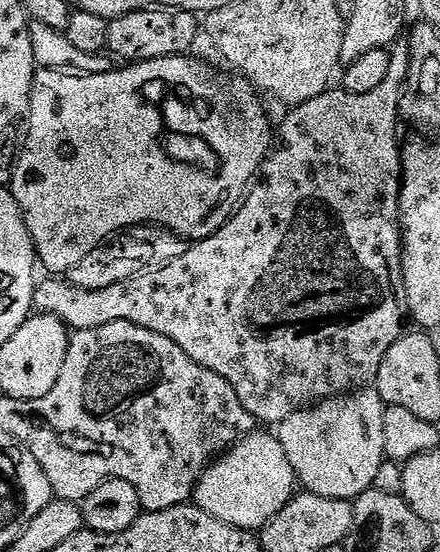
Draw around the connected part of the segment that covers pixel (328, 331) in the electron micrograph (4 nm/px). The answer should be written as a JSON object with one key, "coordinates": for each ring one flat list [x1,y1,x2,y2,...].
{"coordinates":[[408,39,398,40,388,49,388,54,387,78,383,78,382,84,375,86,375,90,370,90,368,94,330,90,319,94,319,98,311,98,311,102,296,105,290,111,293,113,282,122,281,132,279,128,279,143,265,157,265,163,262,164,255,183,250,187,237,211,218,232,205,240,190,243,183,258,175,258,175,262,165,264,162,268,154,268,142,276,115,282,115,286,107,286,107,290,85,290,72,284,68,278,42,279,33,295,34,309,40,315,59,318,65,323,66,328,78,332,95,330,111,322,127,322,151,330,155,334,163,334,163,338,171,338,171,342,175,342,175,346,179,346,179,350,183,350,187,358,191,358,199,366,207,366,207,370,215,370,219,378,231,382,235,394,239,394,239,402,243,402,243,406,247,406,250,414,262,425,280,426,287,418,291,418,291,414,322,400,352,394,362,388,376,385,379,366,383,366,387,350,391,350,391,346,395,346,395,342,403,334,404,328,401,327,404,326,405,320,407,324,407,305,403,299,405,279,401,269,402,145,397,144,397,124,399,125,401,93,409,76]]}

